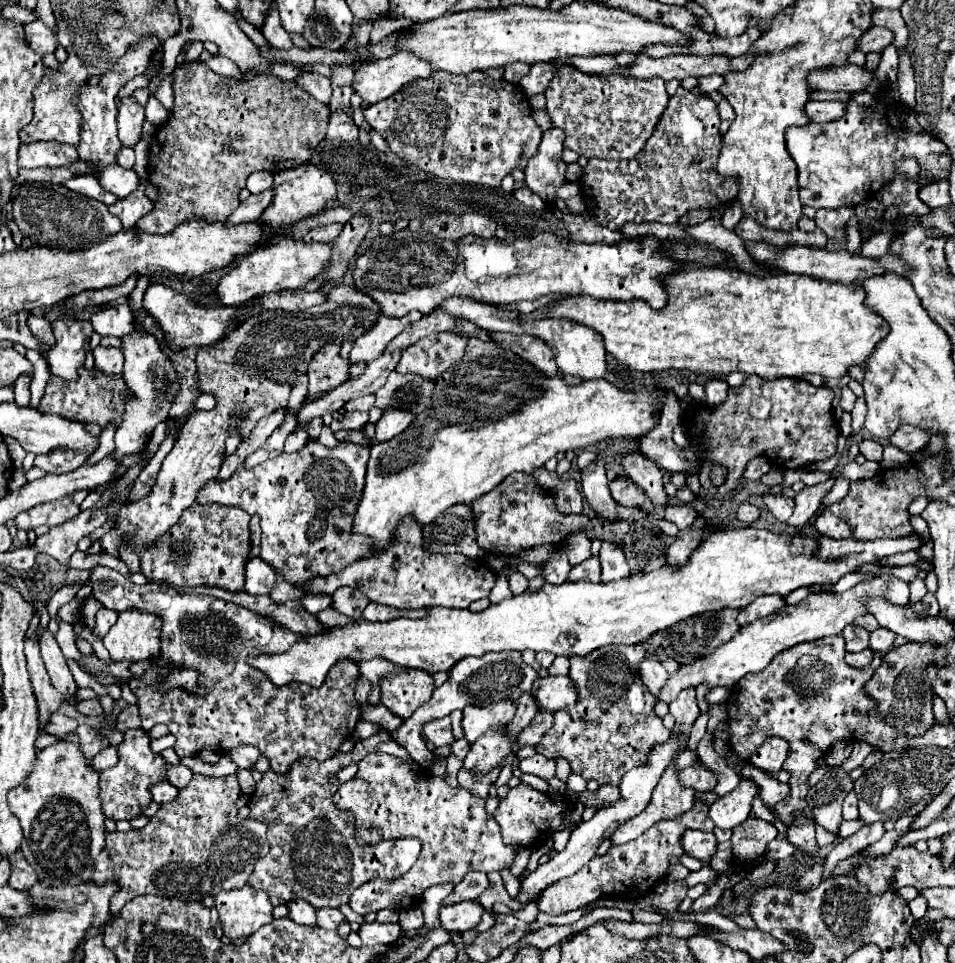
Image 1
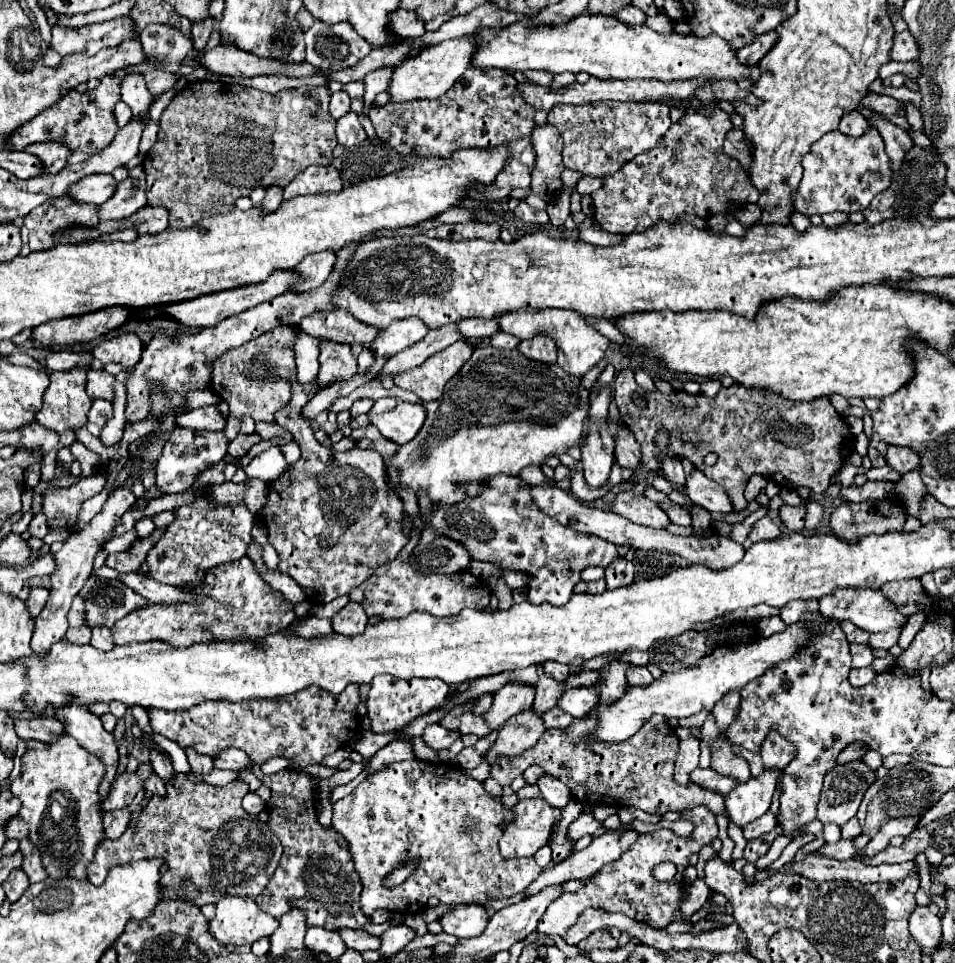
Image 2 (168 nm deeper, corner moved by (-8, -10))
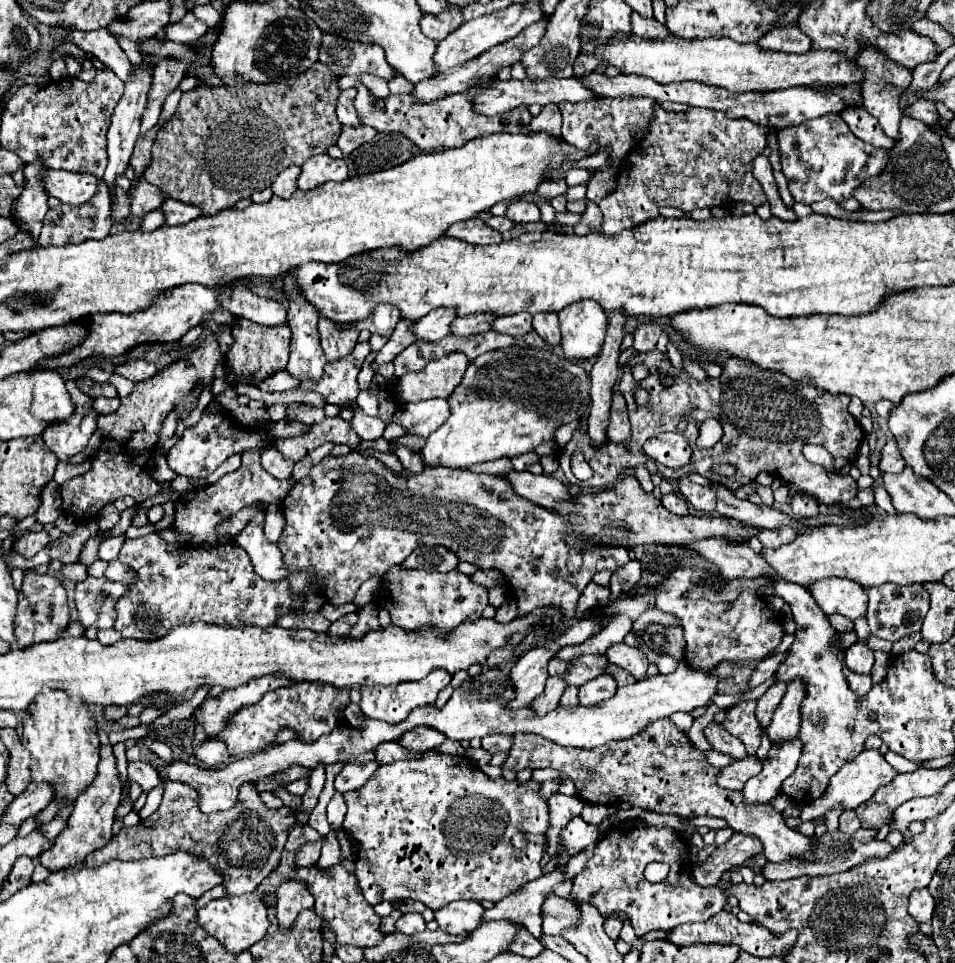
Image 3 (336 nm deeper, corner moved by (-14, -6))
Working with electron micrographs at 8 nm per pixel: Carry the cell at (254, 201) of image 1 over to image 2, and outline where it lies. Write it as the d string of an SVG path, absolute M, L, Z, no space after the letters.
M268 187L264 201L258 205L260 207L260 215L268 215L272 211L276 211L276 207L282 203L282 187Z

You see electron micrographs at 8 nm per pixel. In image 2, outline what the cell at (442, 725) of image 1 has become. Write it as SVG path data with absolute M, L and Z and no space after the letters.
M436 723L436 725L430 725L430 727L424 729L422 739L426 741L428 747L432 747L432 749L436 749L436 751L442 751L442 749L450 749L450 745L460 739L460 733L458 733L458 731L444 729L444 727L440 727L440 725Z

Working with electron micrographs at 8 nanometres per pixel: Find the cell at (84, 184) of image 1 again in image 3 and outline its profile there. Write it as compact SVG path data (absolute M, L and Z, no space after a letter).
M140 179L138 187L132 191L130 213L146 215L146 213L158 209L164 201L166 201L166 195L162 191L158 191L156 185L150 185L146 179Z

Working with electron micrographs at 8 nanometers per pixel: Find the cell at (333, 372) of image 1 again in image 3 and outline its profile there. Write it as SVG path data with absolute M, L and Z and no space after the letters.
M328 319L318 321L318 333L320 333L320 345L322 345L328 361L342 359L342 357L350 355L352 347L358 341L358 329L356 327L330 323Z

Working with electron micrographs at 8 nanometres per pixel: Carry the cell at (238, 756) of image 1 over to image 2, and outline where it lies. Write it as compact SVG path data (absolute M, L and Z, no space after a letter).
M228 749L220 755L216 755L216 769L230 769L230 771L240 771L240 769L250 769L252 761L250 757L240 751L240 749Z

